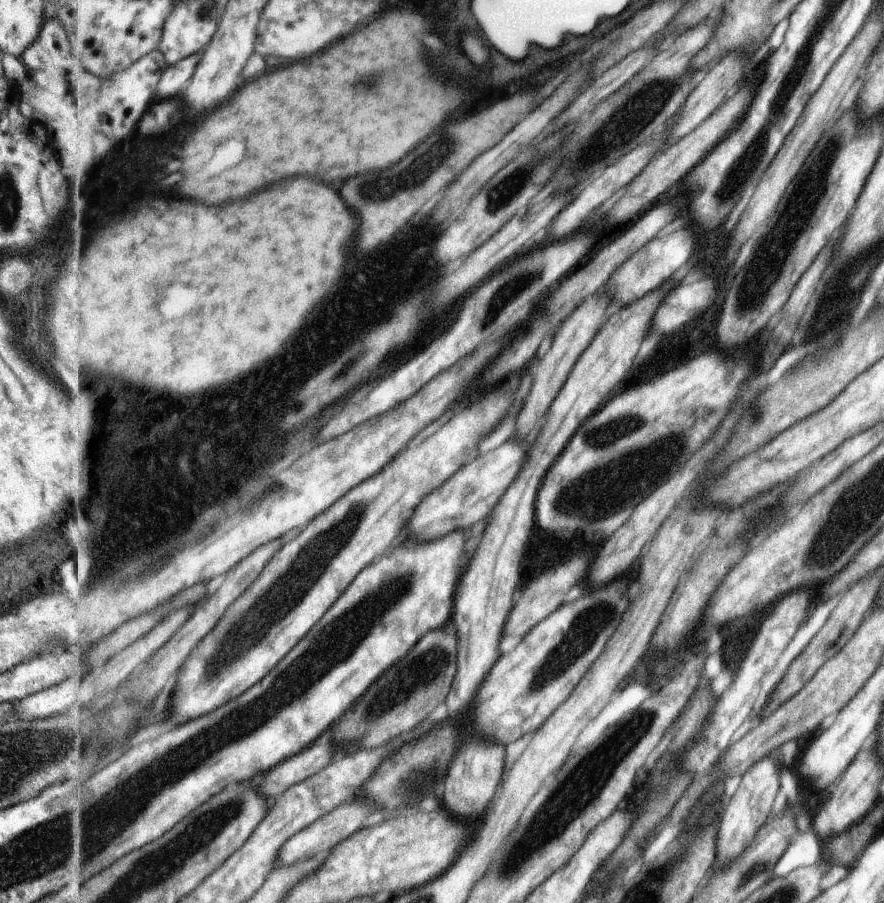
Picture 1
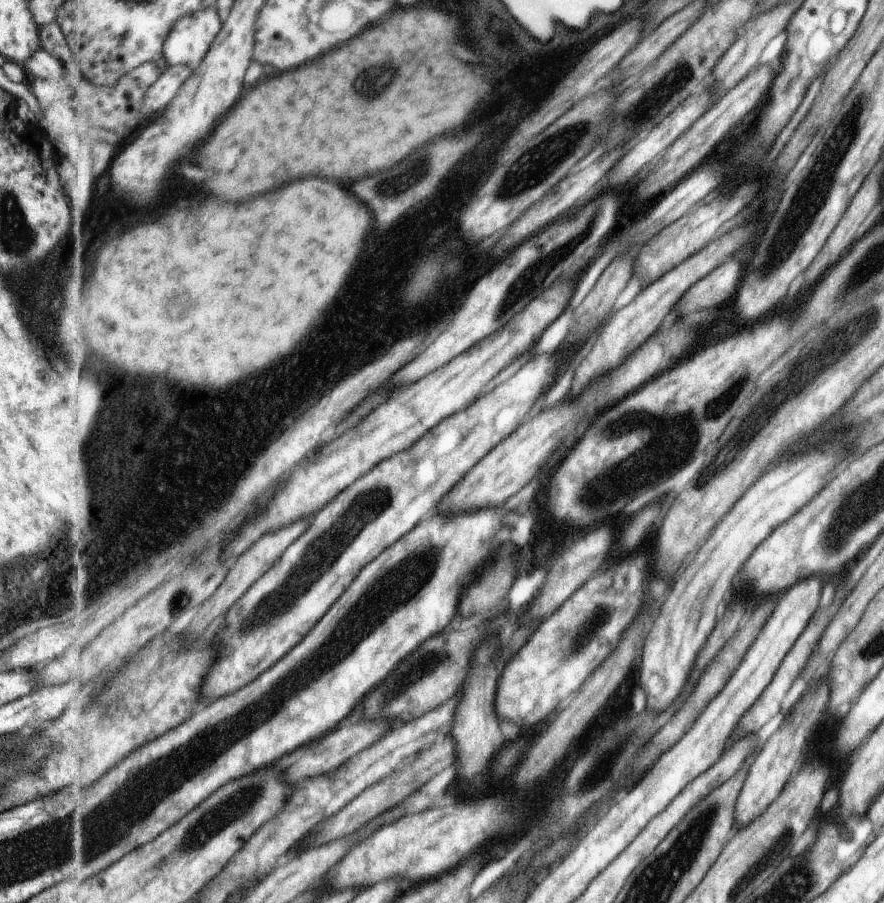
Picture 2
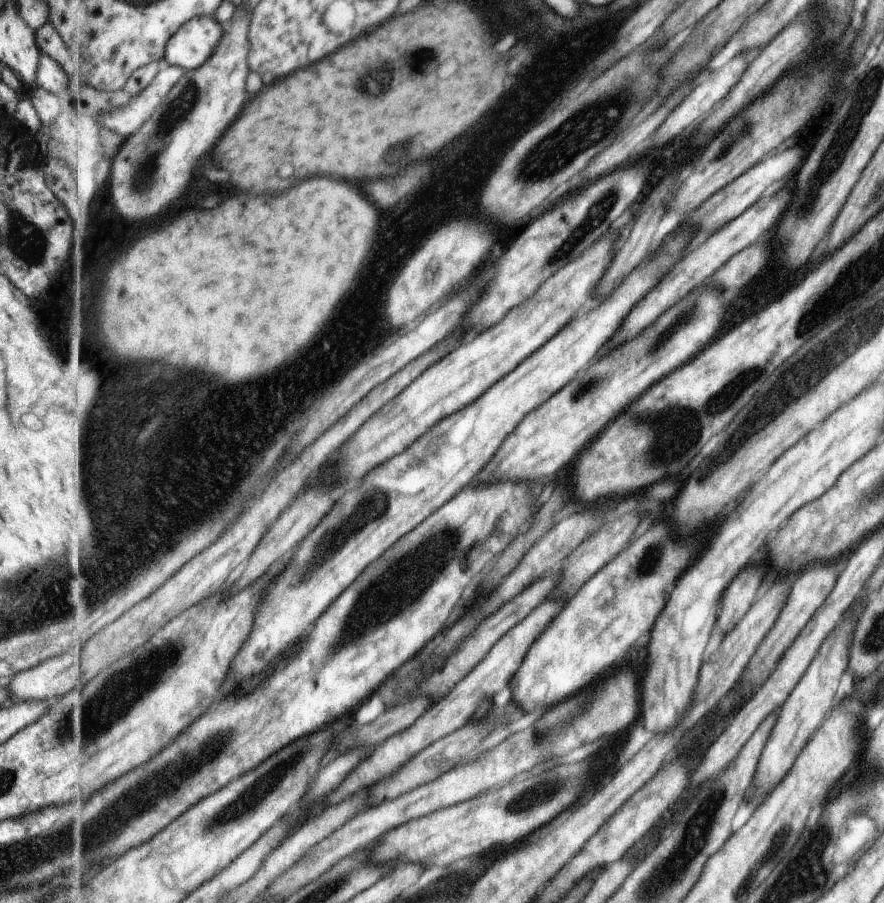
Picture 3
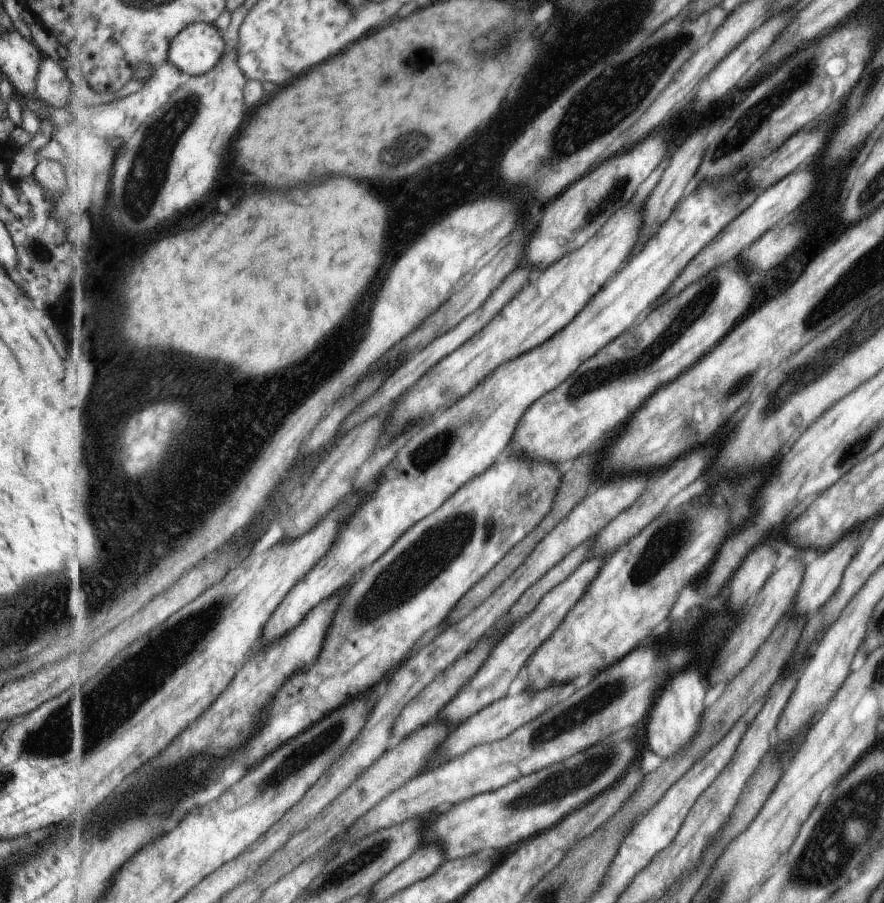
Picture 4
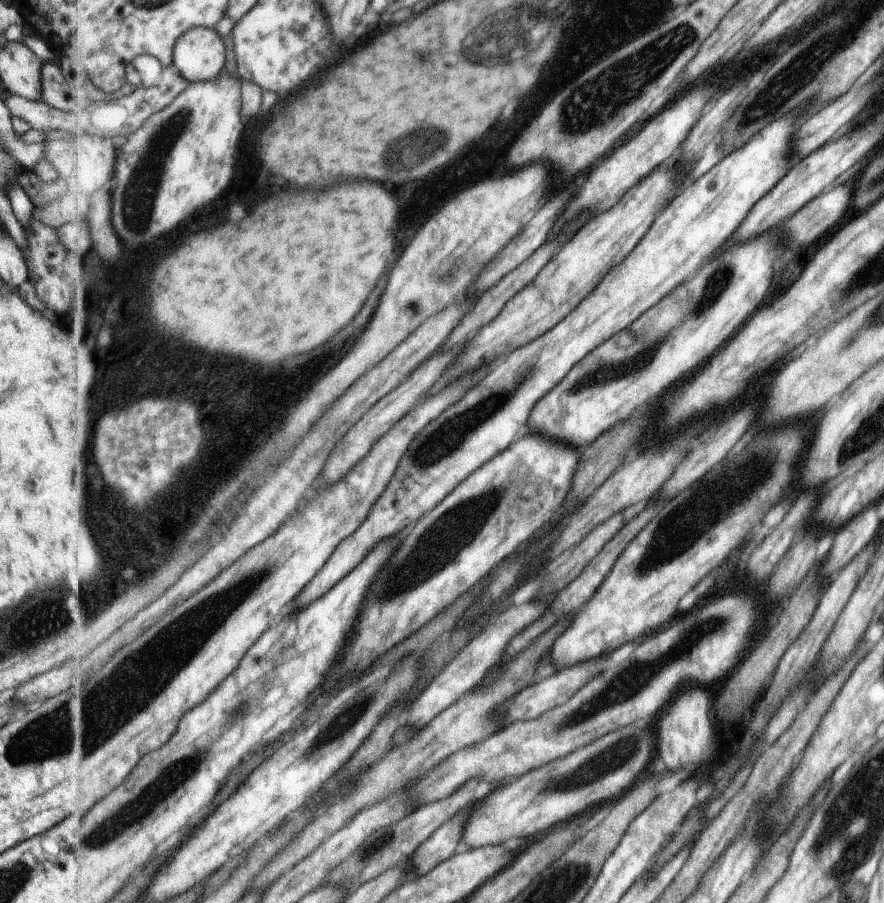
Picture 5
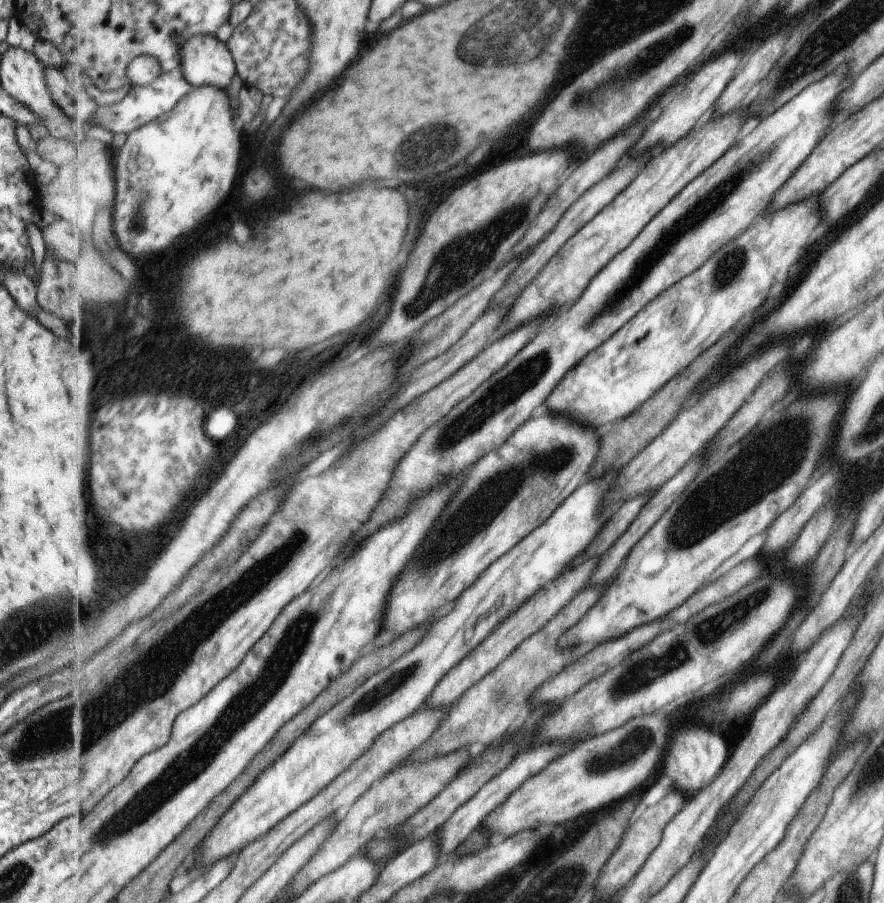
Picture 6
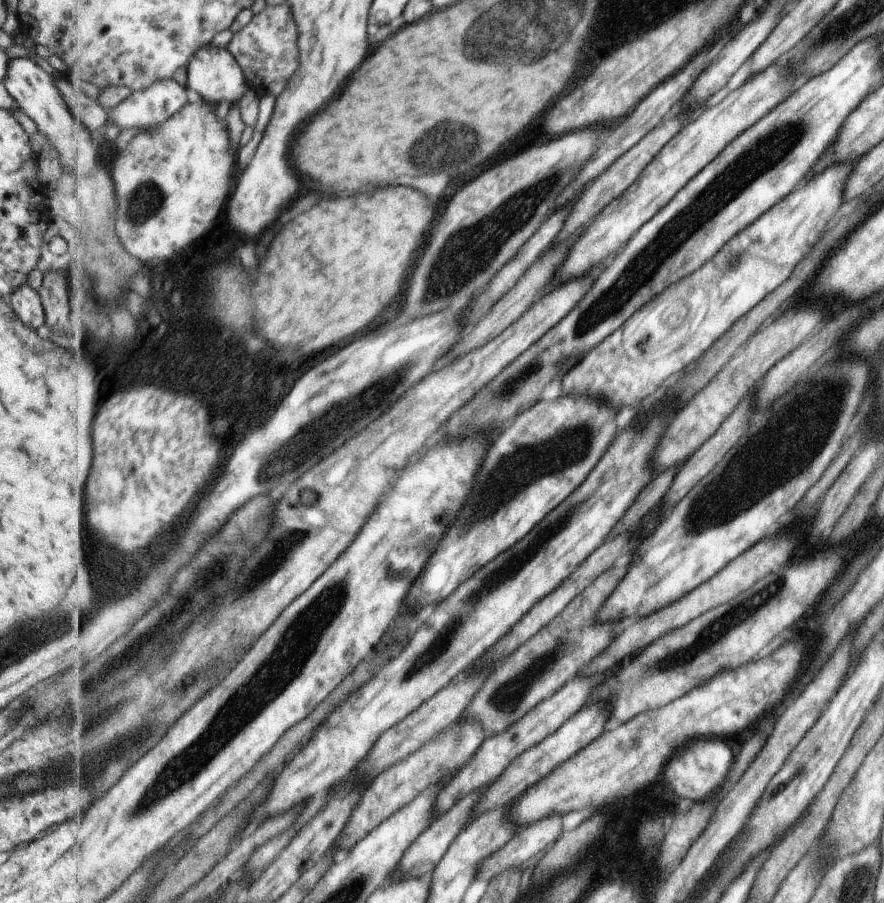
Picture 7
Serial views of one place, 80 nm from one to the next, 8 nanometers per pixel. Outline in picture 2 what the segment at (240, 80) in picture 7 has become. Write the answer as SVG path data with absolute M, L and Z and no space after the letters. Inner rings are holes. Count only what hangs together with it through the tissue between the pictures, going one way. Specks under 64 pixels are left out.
M215 7L185 16L176 24L165 42L164 58L168 66L199 66L222 28L223 22Z

